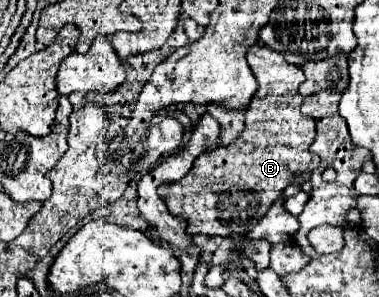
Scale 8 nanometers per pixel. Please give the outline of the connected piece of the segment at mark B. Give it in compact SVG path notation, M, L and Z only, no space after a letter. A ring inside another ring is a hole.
M253 45L247 51L247 61L259 83L259 89L257 89L251 105L245 111L245 127L243 127L241 135L235 139L235 143L231 143L227 147L215 147L215 149L199 155L195 159L191 171L181 181L175 181L171 185L161 185L157 189L157 193L169 207L171 215L183 217L189 223L189 227L187 227L189 235L197 235L197 233L221 235L221 237L247 235L253 229L253 225L267 213L271 203L277 197L281 197L281 193L287 185L291 185L291 183L301 185L303 181L307 181L311 177L311 173L319 165L319 155L309 151L309 145L315 139L315 119L301 113L303 97L297 91L299 85L305 81L301 67L287 63L281 53L277 53L269 47L261 47L261 45Z

